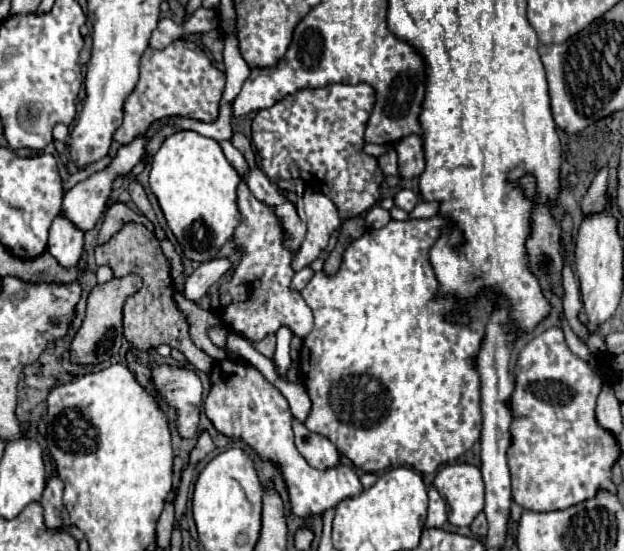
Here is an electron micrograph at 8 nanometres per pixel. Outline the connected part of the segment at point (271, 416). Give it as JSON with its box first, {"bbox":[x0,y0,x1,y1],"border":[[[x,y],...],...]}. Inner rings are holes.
{"bbox":[205,359,363,517],"border":[[[225,359],[215,363],[211,371],[211,393],[205,399],[205,413],[213,421],[215,429],[229,437],[243,437],[247,445],[251,445],[261,457],[273,459],[281,465],[283,477],[287,481],[289,497],[291,497],[291,511],[299,517],[309,517],[335,507],[339,501],[347,497],[355,497],[361,493],[363,485],[359,475],[349,465],[335,465],[333,468],[313,469],[305,457],[297,451],[293,443],[293,429],[291,429],[291,411],[287,399],[269,385],[263,375],[251,367],[249,363],[233,365],[235,361]]]}

